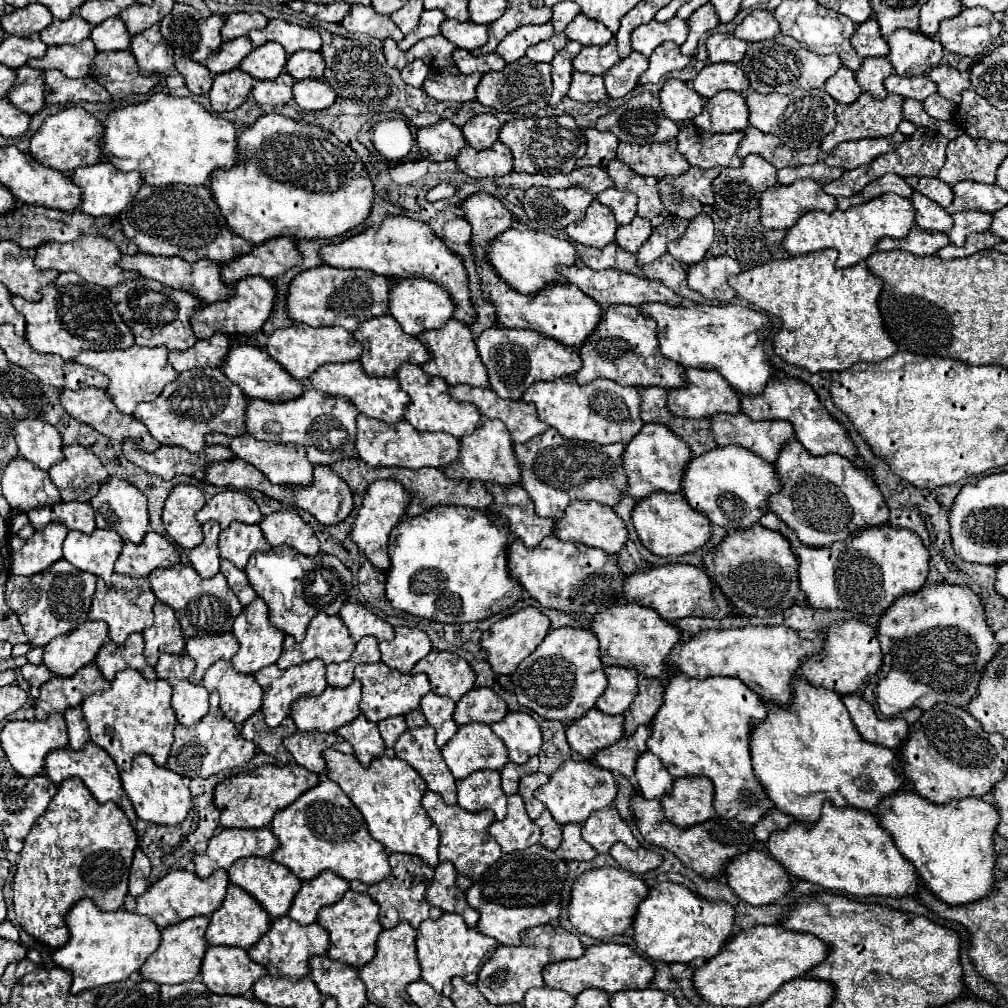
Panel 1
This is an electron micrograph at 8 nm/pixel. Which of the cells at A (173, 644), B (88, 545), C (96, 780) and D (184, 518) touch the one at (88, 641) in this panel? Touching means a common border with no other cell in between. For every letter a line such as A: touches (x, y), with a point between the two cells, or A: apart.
A: apart
B: apart
C: apart
D: apart

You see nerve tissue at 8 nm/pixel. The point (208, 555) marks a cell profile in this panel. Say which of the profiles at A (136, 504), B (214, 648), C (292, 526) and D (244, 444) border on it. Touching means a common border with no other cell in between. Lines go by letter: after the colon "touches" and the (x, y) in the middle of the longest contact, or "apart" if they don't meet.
A: apart
B: apart
C: apart
D: apart

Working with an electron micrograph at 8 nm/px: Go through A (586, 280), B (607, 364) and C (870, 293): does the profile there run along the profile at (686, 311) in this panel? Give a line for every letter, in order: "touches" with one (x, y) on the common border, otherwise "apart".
A: touches (663, 303)
B: touches (657, 340)
C: touches (760, 310)

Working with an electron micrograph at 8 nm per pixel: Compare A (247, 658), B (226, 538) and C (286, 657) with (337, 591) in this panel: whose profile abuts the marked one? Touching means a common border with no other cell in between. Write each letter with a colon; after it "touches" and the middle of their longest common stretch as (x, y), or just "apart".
A: touches (268, 615)
B: touches (253, 554)
C: touches (308, 626)

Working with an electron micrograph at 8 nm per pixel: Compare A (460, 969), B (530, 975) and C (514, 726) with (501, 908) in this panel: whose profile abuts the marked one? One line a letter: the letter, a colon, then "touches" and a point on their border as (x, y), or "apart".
A: touches (486, 935)
B: touches (526, 929)
C: apart

